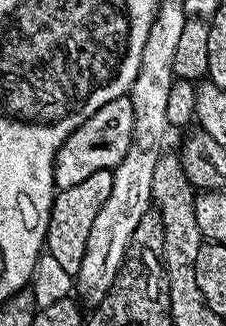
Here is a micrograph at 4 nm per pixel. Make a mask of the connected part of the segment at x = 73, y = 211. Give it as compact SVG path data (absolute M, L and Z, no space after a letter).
M101 170L88 176L81 184L58 190L54 195L44 250L73 276L80 272L80 263L84 261L84 248L88 248L88 235L92 232L92 224L96 221L100 208L104 208L104 200L108 200L112 193L113 179L114 171Z

